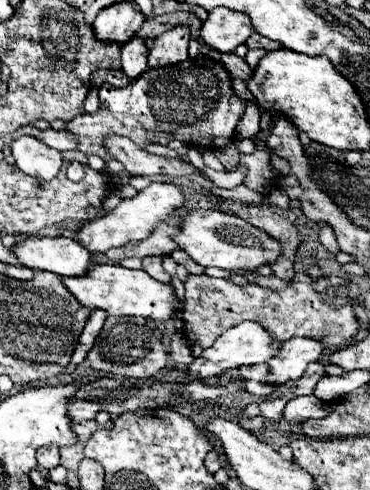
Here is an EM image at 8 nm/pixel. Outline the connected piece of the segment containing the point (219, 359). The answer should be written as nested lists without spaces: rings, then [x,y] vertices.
[[[241,322],[235,328],[229,328],[227,332],[223,332],[213,346],[209,346],[207,350],[203,350],[203,354],[199,358],[195,358],[193,364],[189,364],[189,380],[195,378],[209,378],[209,376],[219,376],[223,374],[227,368],[235,368],[235,366],[243,366],[243,364],[261,364],[261,362],[269,362],[271,356],[277,352],[277,348],[283,342],[279,342],[269,330],[265,330],[261,324],[257,322]]]

